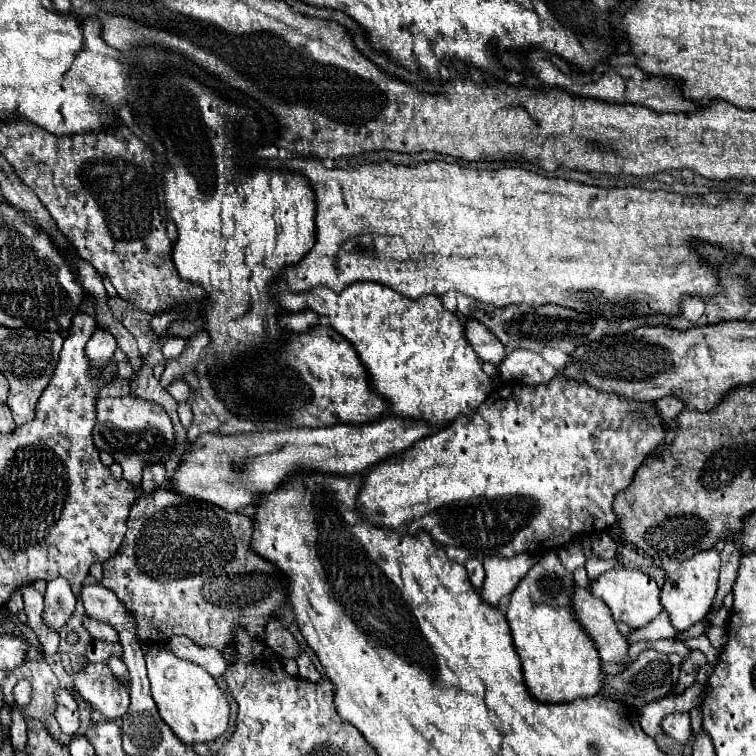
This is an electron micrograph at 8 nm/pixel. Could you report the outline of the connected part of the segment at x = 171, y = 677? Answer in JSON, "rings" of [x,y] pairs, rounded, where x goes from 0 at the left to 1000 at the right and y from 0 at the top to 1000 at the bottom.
{"rings":[[[198,854],[198,862],[193,868],[193,884],[209,942],[243,984],[280,981],[302,966],[302,923],[286,905],[286,899],[275,889],[270,889],[270,884],[249,873],[233,870],[225,860],[214,854]]]}

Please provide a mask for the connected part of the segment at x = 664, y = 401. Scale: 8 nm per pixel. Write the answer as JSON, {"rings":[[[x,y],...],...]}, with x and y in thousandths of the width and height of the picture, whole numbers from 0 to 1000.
{"rings":[[[881,524],[881,526],[873,526],[868,532],[868,545],[873,545],[873,553],[884,561],[886,556],[894,553],[894,545],[899,545],[905,540],[902,529],[897,526],[889,526],[889,524]]]}

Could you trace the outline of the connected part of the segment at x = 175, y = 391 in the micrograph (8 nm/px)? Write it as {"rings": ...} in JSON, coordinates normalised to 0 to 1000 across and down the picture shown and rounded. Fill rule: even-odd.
{"rings":[[[233,503],[233,505],[228,505],[228,508],[222,511],[222,519],[228,521],[228,526],[230,526],[235,534],[249,532],[249,526],[254,524],[254,513],[251,513],[243,503]]]}

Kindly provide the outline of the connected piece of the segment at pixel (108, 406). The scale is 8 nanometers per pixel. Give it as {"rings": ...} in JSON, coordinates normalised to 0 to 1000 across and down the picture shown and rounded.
{"rings":[[[153,524],[153,526],[132,526],[127,532],[130,558],[124,563],[122,579],[132,598],[143,598],[151,611],[156,611],[164,622],[164,635],[175,640],[185,640],[188,622],[196,614],[220,611],[228,598],[233,598],[233,577],[230,563],[220,542],[198,529],[185,524]]]}

